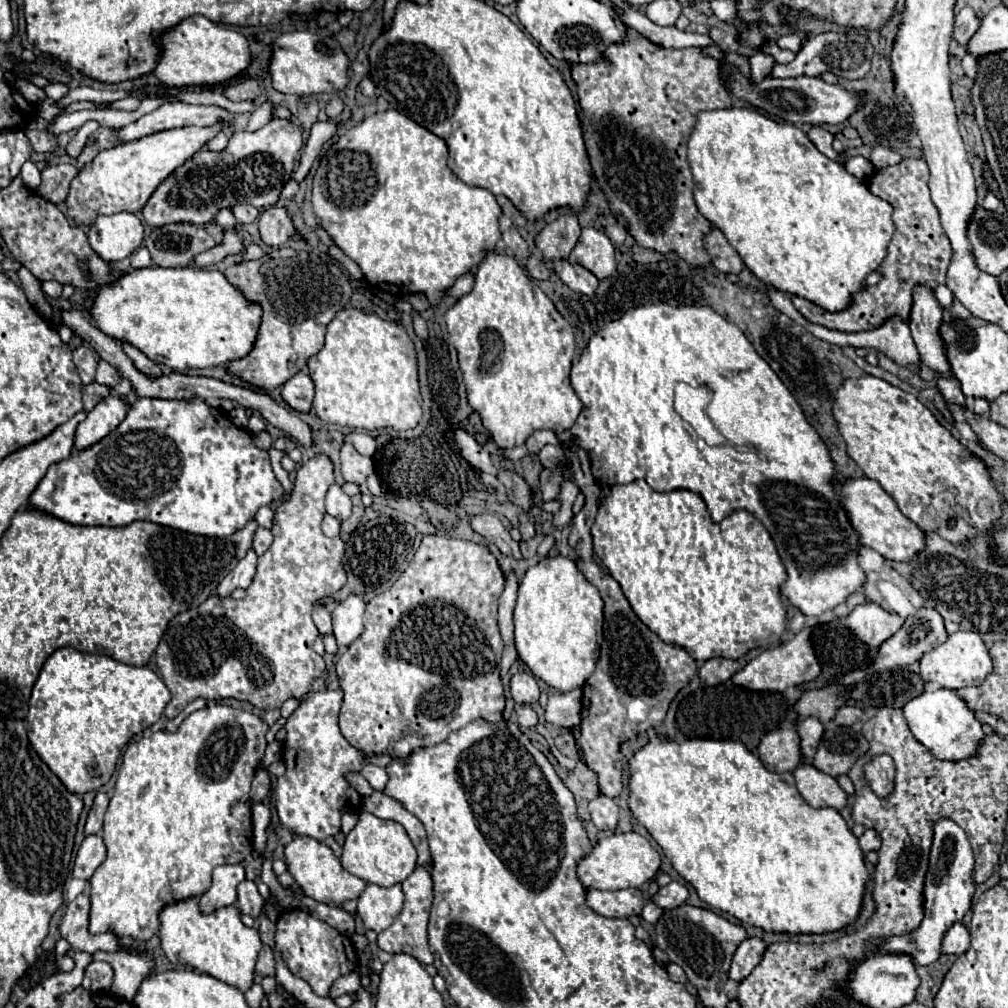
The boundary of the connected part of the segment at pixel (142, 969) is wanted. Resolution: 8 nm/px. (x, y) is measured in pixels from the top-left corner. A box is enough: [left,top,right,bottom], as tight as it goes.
[91,952,153,1002]

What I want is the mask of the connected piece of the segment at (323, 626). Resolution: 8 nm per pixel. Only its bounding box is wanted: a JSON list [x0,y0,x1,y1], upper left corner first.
[313,604,331,634]

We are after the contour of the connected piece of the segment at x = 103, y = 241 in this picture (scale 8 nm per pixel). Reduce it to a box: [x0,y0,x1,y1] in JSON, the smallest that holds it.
[89,212,143,262]

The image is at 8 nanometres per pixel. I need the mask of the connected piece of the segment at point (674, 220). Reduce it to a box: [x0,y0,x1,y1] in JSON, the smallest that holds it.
[573,30,731,268]

